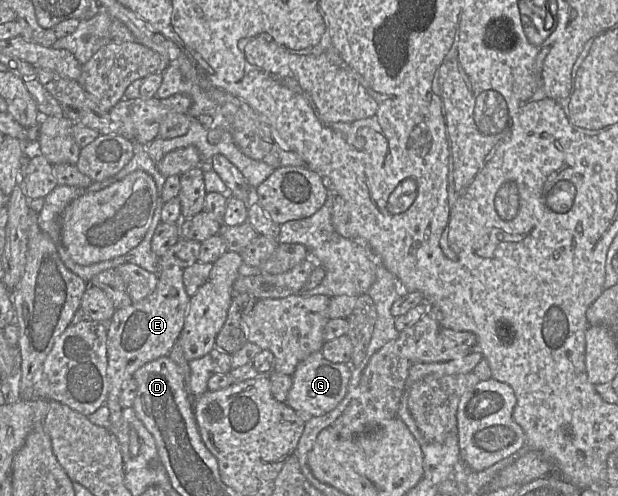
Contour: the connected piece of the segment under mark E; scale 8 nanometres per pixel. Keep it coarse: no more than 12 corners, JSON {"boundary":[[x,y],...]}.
{"boundary":[[184,269],[158,274],[153,294],[108,324],[110,421],[125,382],[168,356],[190,297]]}

